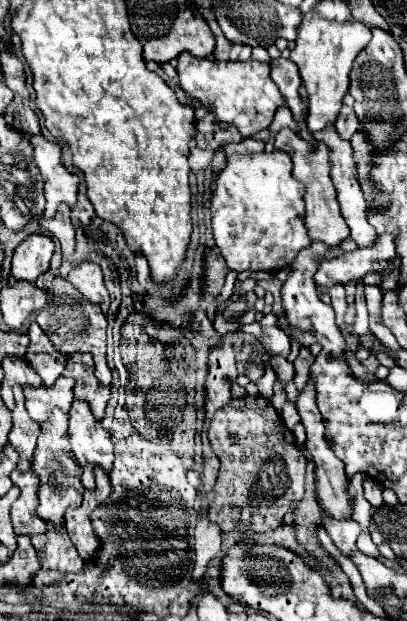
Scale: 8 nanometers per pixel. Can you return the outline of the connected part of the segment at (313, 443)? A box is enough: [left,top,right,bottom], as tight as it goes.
[298,381,350,519]

